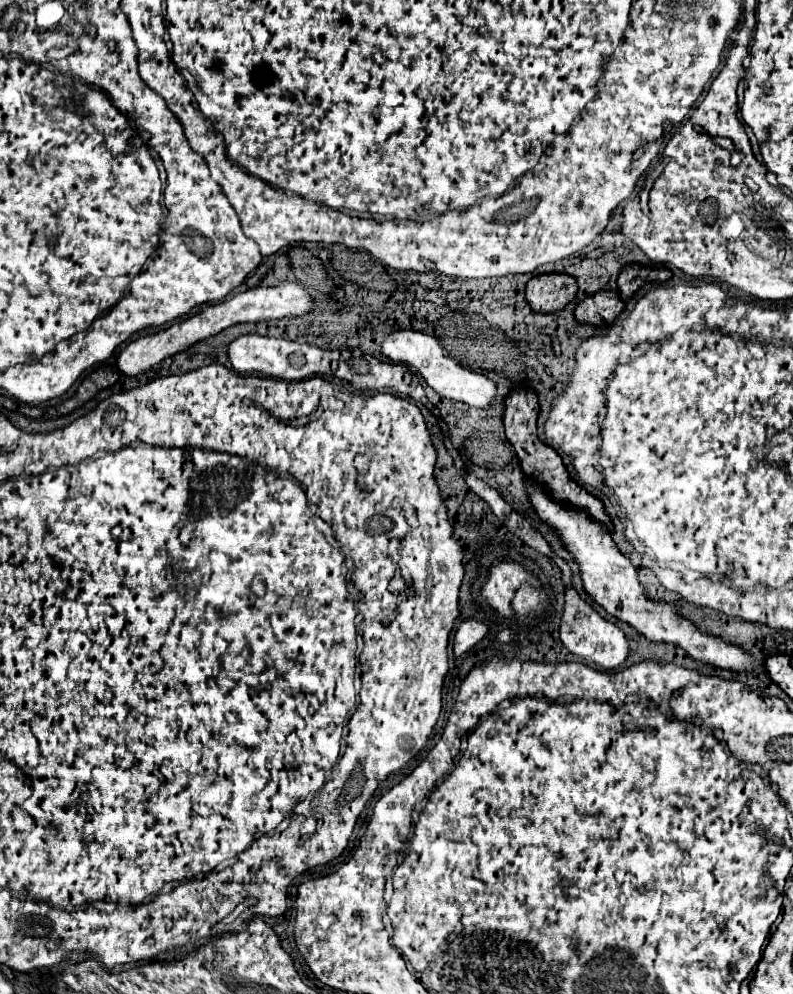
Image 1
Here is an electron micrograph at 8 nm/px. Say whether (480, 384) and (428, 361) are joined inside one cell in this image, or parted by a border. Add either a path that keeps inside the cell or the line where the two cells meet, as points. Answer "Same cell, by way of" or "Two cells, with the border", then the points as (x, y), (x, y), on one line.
Same cell, by way of (452, 378)

